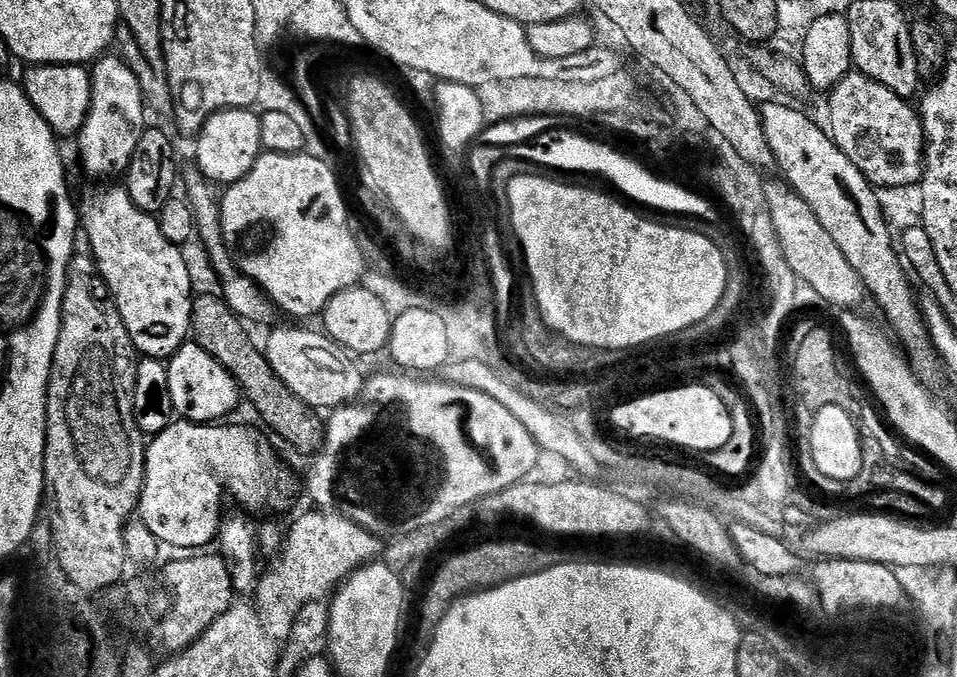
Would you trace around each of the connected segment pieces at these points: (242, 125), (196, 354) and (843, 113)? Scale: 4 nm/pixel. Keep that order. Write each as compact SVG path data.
M228 108L225 112L216 112L204 124L198 133L200 140L196 144L196 159L205 179L213 185L229 186L239 180L254 166L262 153L262 134L260 116L246 108Z
M193 340L185 341L175 355L167 361L170 396L173 413L188 423L208 424L220 422L227 412L236 408L236 399L242 393L235 378L213 356Z
M855 70L832 88L828 98L827 127L832 141L862 170L869 184L880 190L908 190L911 184L919 185L924 176L924 127L909 101Z

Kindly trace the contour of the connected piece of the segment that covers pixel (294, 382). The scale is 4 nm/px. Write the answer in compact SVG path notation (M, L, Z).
M278 328L264 343L264 353L273 372L305 405L330 412L352 403L366 383L357 362L325 333L302 328Z

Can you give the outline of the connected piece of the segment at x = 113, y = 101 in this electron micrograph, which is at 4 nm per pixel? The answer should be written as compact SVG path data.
M105 54L95 61L90 68L92 81L90 82L90 114L86 114L86 122L82 126L78 137L80 143L80 164L88 176L93 176L100 182L112 182L115 176L123 177L127 173L130 162L134 158L134 150L138 150L138 138L142 138L146 121L146 101L144 91L134 78L134 70L126 66L126 62L116 54Z

